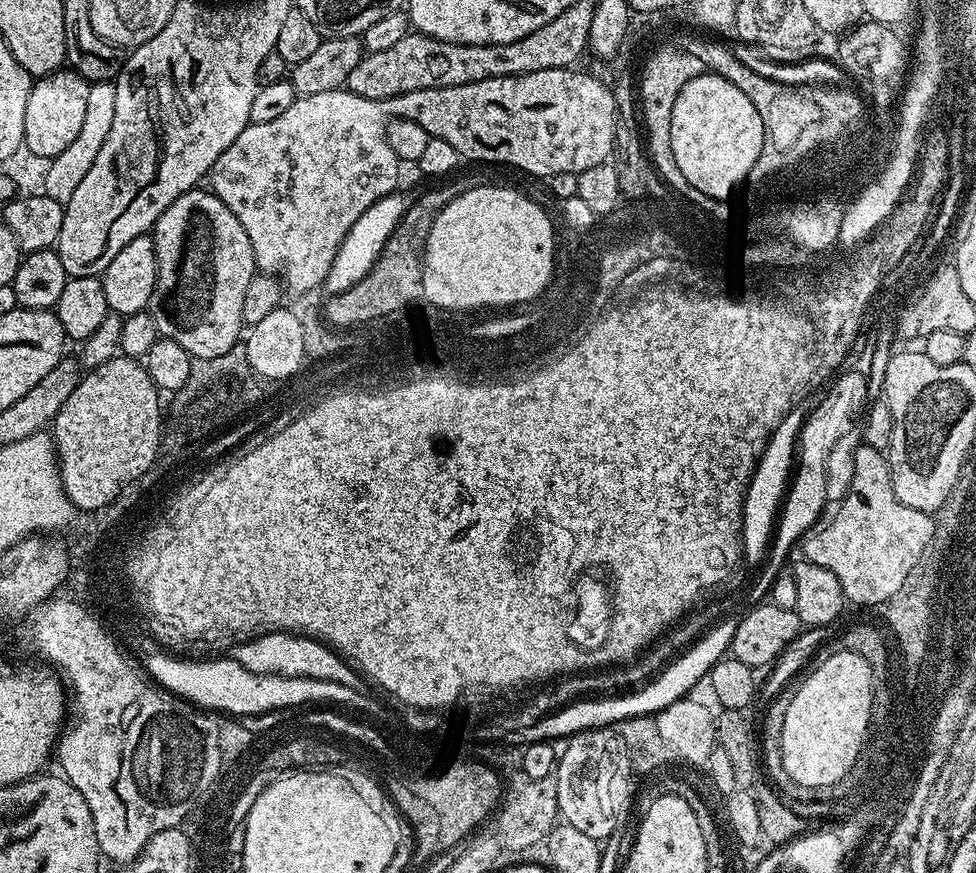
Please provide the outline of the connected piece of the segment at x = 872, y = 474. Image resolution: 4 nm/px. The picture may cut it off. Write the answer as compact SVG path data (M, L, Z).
M883 451L877 456L850 456L850 466L852 481L848 484L848 493L845 494L840 509L833 514L832 521L821 532L813 531L803 537L803 559L814 566L822 566L822 570L830 570L830 574L838 578L844 591L844 599L849 605L884 606L892 595L898 594L909 583L914 562L929 551L928 543L931 542L932 535L937 535L938 529L929 513L914 510L914 506L906 506L906 502L898 502L898 494L894 494L888 457Z

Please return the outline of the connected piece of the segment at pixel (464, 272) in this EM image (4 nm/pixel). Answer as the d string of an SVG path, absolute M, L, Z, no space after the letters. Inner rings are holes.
M477 183L447 204L442 214L434 218L434 226L430 226L430 238L424 247L423 299L437 304L440 307L437 309L455 310L460 314L473 310L504 310L507 304L524 304L532 292L539 293L542 286L553 279L557 257L552 220L530 197L512 188Z

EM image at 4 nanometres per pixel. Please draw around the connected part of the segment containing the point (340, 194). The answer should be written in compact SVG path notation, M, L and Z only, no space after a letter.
M575 67L534 70L530 74L486 78L482 82L470 82L462 86L410 90L406 94L395 96L389 100L362 98L344 88L326 90L326 94L297 96L292 105L280 117L273 118L271 122L258 122L257 124L250 122L242 130L242 134L238 134L238 138L234 138L234 142L230 142L230 146L226 146L226 150L220 155L218 162L214 162L212 167L210 188L219 200L226 202L226 206L230 206L234 218L238 218L238 222L242 222L242 230L246 230L246 235L250 237L250 246L254 246L256 267L261 273L271 274L279 278L287 287L289 284L296 292L308 292L311 288L319 289L323 285L327 271L330 270L331 263L334 262L335 255L338 254L347 232L354 226L354 222L361 218L362 214L365 214L366 210L370 209L370 206L373 206L374 203L397 191L398 185L396 183L400 180L402 161L396 157L388 141L388 124L392 120L418 122L418 126L422 126L422 130L426 130L429 137L437 136L446 142L450 142L450 146L454 146L454 150L458 150L461 157L468 159L469 156L472 160L485 160L488 164L509 164L512 168L521 168L522 171L529 172L532 176L541 176L541 178L547 178L554 174L566 174L567 172L578 174L582 170L590 170L590 166L605 163L617 147L618 113L616 97L613 89L609 85L607 88L598 77L591 76L588 72L576 71Z

